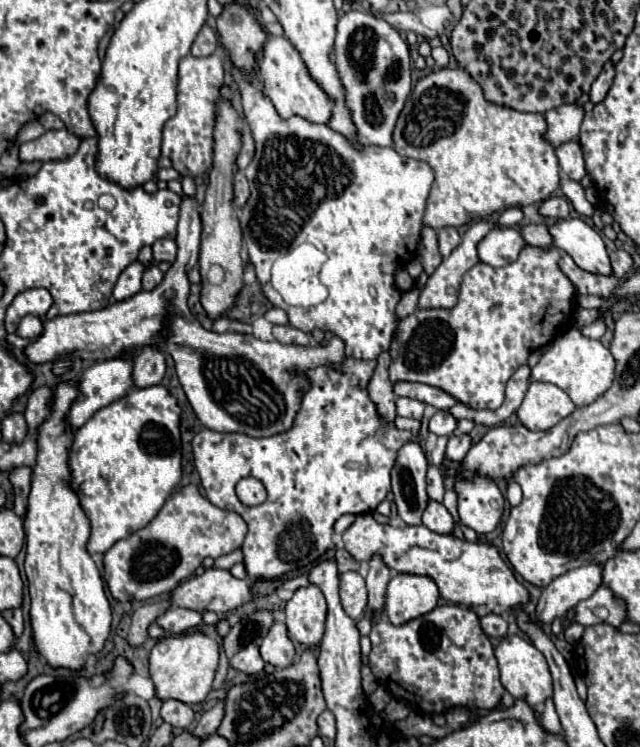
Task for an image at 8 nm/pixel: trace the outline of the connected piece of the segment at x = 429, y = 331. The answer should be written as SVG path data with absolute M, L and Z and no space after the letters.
M527 245L515 263L505 267L491 267L477 263L471 267L461 283L459 303L449 309L419 309L405 317L397 331L395 339L399 341L399 357L389 365L389 379L395 385L397 381L417 381L439 387L453 395L459 403L473 409L497 409L505 399L505 383L523 365L531 351L557 339L571 321L575 289L571 281L557 267L559 253L557 249L541 251Z

